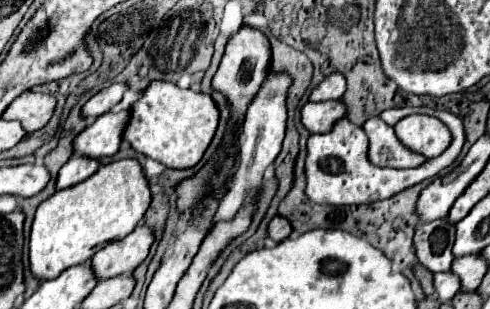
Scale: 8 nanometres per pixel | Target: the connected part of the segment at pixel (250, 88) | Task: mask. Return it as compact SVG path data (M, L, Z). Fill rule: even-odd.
M242 25L226 43L226 51L224 57L220 61L220 67L214 75L214 89L218 89L220 93L224 93L230 101L230 111L232 111L232 119L230 123L242 123L244 121L244 111L250 103L250 97L254 97L258 93L258 87L264 83L268 69L270 69L270 41L268 37L258 31L252 29L248 25Z

